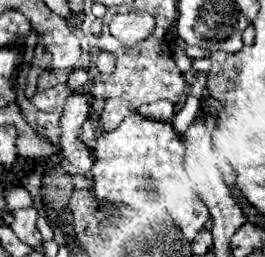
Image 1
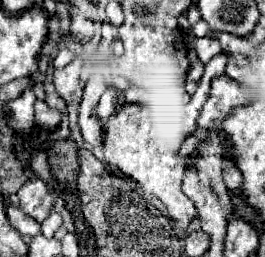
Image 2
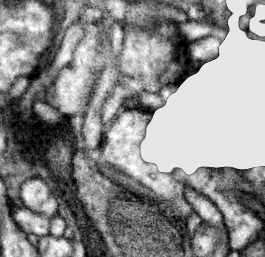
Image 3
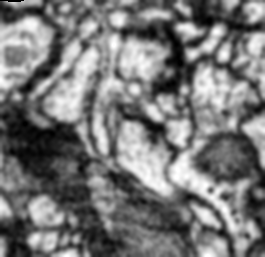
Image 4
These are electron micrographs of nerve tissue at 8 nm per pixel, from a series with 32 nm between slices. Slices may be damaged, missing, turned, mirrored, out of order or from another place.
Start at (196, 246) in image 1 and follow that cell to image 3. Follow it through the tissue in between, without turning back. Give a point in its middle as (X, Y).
(206, 240)

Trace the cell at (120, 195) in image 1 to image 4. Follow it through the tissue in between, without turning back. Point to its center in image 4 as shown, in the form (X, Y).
(140, 149)

